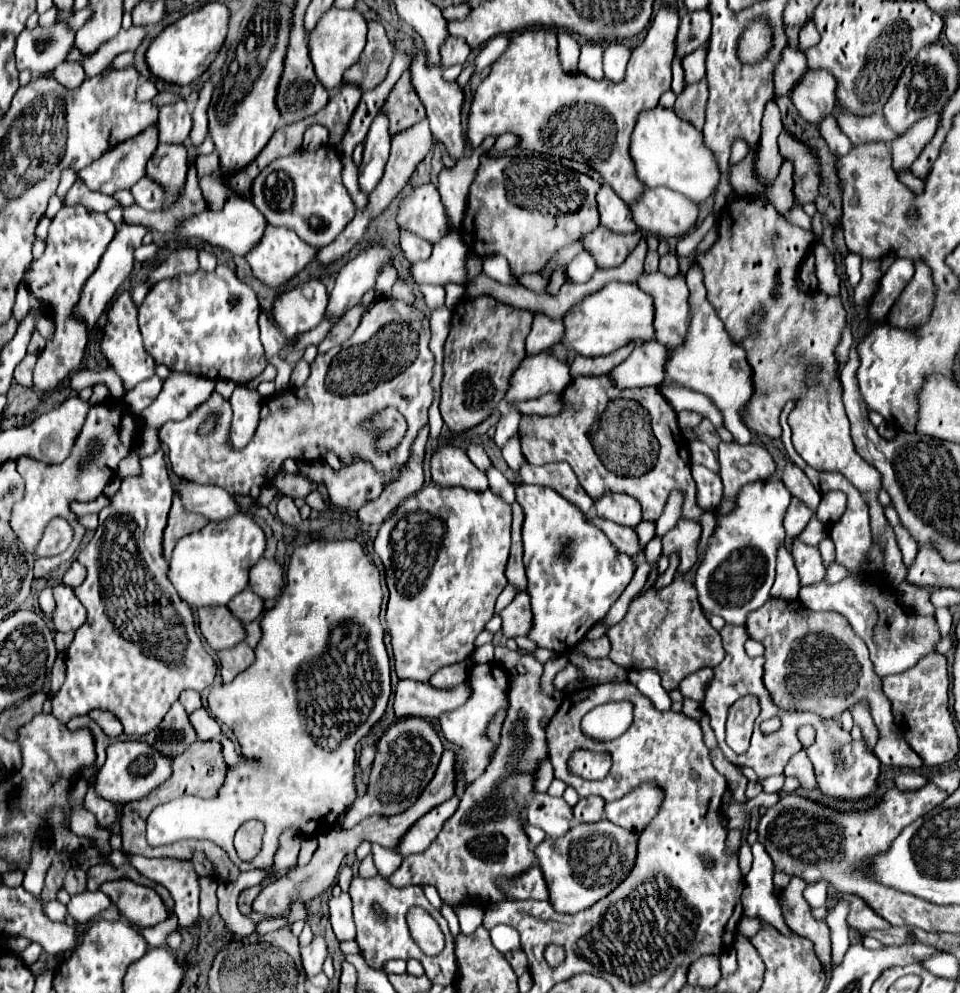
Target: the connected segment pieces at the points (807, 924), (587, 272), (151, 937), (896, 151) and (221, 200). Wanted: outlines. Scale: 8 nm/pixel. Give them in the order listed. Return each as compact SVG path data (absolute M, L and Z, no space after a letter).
M793 877L791 883L783 889L783 911L787 925L801 937L809 939L815 945L815 955L827 967L831 963L831 941L829 941L829 927L825 921L817 921L811 915L811 907L803 897L805 881Z
M583 251L583 253L579 253L579 255L567 265L565 277L571 279L573 283L585 283L585 281L591 279L591 275L595 273L595 269L597 269L595 259L593 259L587 251Z
M173 915L173 917L169 917L167 921L151 927L151 929L143 929L143 927L137 927L137 925L133 925L133 927L145 937L145 941L149 943L149 947L161 947L161 945L165 945L167 935L169 935L173 929L177 929L177 925L179 925L179 923L177 923L177 917Z
M929 115L919 119L907 133L897 137L891 143L891 159L895 169L909 169L911 163L919 157L923 147L931 141L931 137L937 131L941 115Z
M213 175L201 177L201 189L203 189L203 195L209 201L211 209L221 209L225 205L227 197L231 195L231 191L225 185L221 185Z

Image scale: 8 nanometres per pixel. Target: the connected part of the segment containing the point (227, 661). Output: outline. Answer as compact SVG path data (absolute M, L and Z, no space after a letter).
M239 643L233 649L221 651L219 659L221 659L223 681L231 683L243 669L247 669L255 661L255 651L247 643Z

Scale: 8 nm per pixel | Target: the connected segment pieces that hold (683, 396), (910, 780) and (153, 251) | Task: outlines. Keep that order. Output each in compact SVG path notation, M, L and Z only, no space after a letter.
M667 381L665 387L659 387L659 391L663 393L663 397L671 403L671 407L673 407L677 413L679 413L679 411L697 411L697 413L701 413L703 417L711 419L711 423L713 423L715 427L723 425L721 413L719 413L719 409L711 403L709 397L705 397L705 395L701 395L701 393L695 393L695 391L691 391L691 389L679 387L679 385L671 383L671 381Z
M905 771L905 773L899 773L895 777L895 785L901 789L901 791L913 791L913 789L919 789L927 783L927 777L921 775L921 773L915 773L915 771Z
M154 243L142 245L135 250L134 258L139 262L150 261L156 257L157 253L159 253L159 249L161 249L161 247L159 247L159 245L155 245Z

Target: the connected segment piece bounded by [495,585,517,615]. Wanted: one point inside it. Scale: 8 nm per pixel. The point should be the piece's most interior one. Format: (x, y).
(503, 600)

